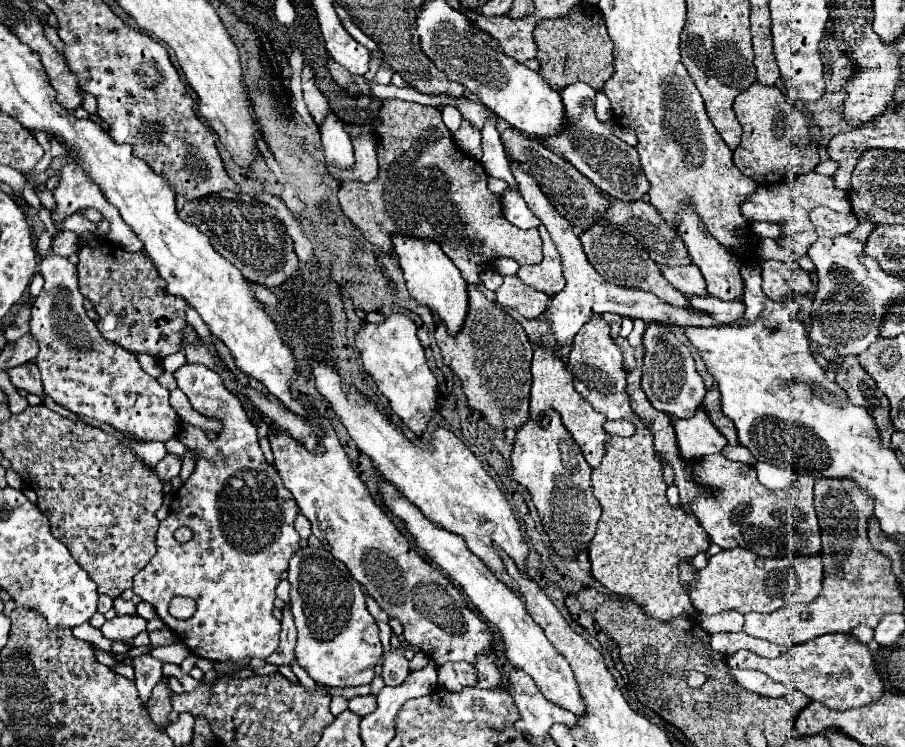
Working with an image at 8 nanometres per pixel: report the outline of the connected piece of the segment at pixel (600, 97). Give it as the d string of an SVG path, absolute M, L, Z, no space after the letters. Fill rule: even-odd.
M597 92L597 102L595 102L595 116L597 120L601 122L607 122L613 118L613 112L611 112L611 106L609 106L609 100L603 92Z

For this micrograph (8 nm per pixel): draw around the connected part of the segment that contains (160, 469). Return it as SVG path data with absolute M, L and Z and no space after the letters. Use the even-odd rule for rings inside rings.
M167 454L163 460L159 460L159 464L155 466L155 470L157 470L159 478L161 478L163 482L167 482L167 480L171 480L173 476L179 474L179 470L181 470L181 458L175 456L175 454Z

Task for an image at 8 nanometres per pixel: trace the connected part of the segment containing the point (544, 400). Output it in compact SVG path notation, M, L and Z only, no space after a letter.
M535 344L533 360L531 360L531 374L533 374L533 384L531 384L531 396L529 396L529 416L533 420L537 420L543 414L545 406L555 408L561 414L565 428L573 434L575 442L581 446L581 450L583 450L585 460L589 462L589 466L597 468L599 462L603 460L605 444L609 442L609 434L603 430L603 424L605 424L607 418L603 414L595 412L591 408L591 404L575 392L575 388L573 388L573 376L567 370L563 358L557 356L553 348Z

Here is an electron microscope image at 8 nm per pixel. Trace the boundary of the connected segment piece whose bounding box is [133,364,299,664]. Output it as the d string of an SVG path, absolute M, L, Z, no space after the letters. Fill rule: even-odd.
M185 364L175 372L179 388L189 396L191 406L207 416L217 418L223 424L223 430L217 434L217 440L209 442L205 448L195 446L199 458L195 462L193 474L183 482L183 486L173 494L169 516L159 524L157 532L157 554L147 562L139 574L133 578L133 592L141 600L149 602L159 618L173 630L177 636L201 658L217 662L241 662L247 664L249 658L265 660L279 646L281 624L273 616L275 586L281 580L281 572L287 570L291 554L299 550L299 534L293 528L293 520L299 514L299 508L283 486L279 472L267 464L259 442L257 428L247 420L245 410L237 396L233 396L221 382L221 376L201 364ZM187 526L193 530L193 538L185 544L179 544L173 538L175 528ZM173 596L189 596L195 600L197 610L191 618L179 620L169 614L169 602Z

